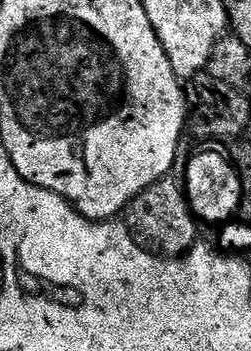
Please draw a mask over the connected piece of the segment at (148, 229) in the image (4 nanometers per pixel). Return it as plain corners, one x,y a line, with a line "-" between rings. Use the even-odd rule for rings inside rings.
171,177
158,179
125,208
125,222
137,245
160,257
186,255
197,243
195,239
197,219
191,212
184,188
178,182
175,184
173,180

